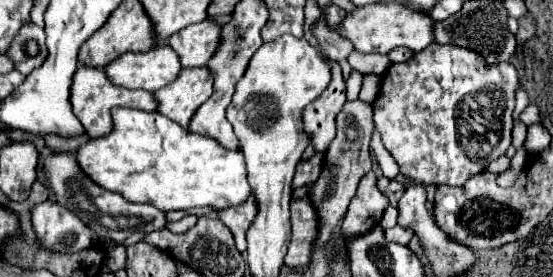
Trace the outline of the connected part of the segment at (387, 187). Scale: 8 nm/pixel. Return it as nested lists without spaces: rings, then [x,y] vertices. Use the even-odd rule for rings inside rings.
[[[381,176],[381,178],[377,180],[377,188],[379,188],[383,194],[391,194],[391,192],[401,190],[403,184],[397,182],[397,180],[389,180],[389,178],[383,178],[383,176]]]

